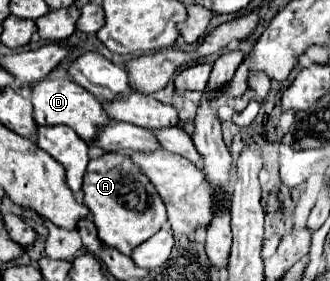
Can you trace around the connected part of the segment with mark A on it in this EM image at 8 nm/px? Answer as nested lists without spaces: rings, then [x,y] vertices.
[[[109,153],[99,159],[91,159],[83,181],[83,193],[83,203],[93,215],[99,239],[109,247],[119,249],[123,255],[131,255],[137,245],[147,241],[167,223],[167,211],[159,199],[159,193],[151,181],[129,161],[129,157]]]

